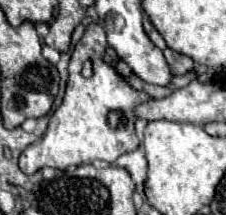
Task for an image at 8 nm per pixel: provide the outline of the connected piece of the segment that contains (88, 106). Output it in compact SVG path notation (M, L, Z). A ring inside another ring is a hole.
M96 22L88 24L70 58L70 78L62 104L50 116L42 140L30 144L20 154L18 166L24 174L34 174L44 166L64 170L68 166L90 164L94 160L104 160L112 164L120 154L126 154L140 146L140 140L134 132L134 106L146 102L150 96L146 92L134 90L120 74L116 74L116 68L104 62L102 57L106 47L107 40L104 38L102 26ZM86 60L92 60L94 68L94 74L90 78L84 78L80 74Z

